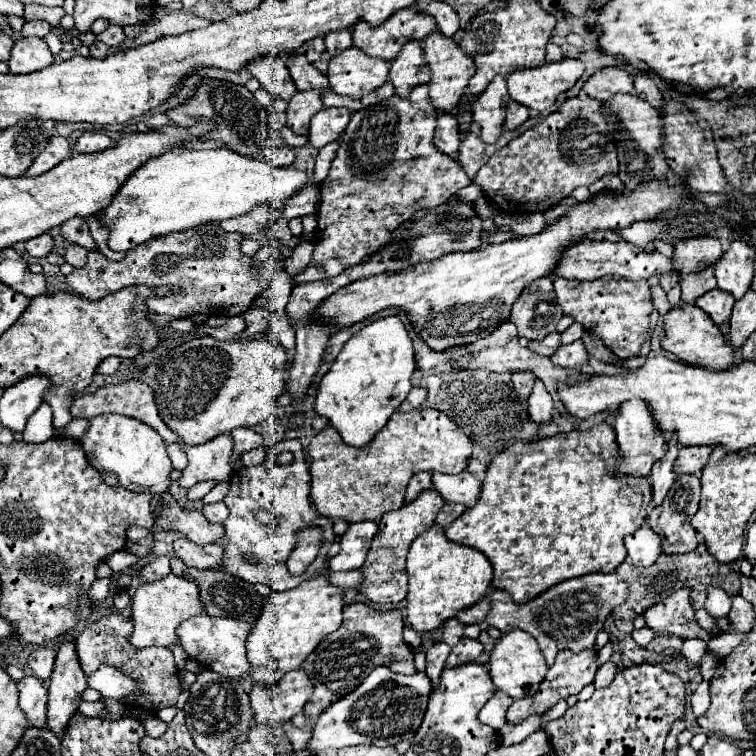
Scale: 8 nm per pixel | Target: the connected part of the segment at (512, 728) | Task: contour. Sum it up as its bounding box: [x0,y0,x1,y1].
[498,714,542,746]

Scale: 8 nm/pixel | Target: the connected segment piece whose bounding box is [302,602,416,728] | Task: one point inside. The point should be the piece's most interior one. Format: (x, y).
(368, 638)

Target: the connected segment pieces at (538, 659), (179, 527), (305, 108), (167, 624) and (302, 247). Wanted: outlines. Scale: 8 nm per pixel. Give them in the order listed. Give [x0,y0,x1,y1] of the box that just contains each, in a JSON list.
[[488,630,548,700],[150,492,224,544],[286,90,324,134],[130,572,204,648],[284,240,314,274]]

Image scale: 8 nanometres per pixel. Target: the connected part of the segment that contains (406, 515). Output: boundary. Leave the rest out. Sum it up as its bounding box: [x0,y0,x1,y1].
[360,490,444,604]

